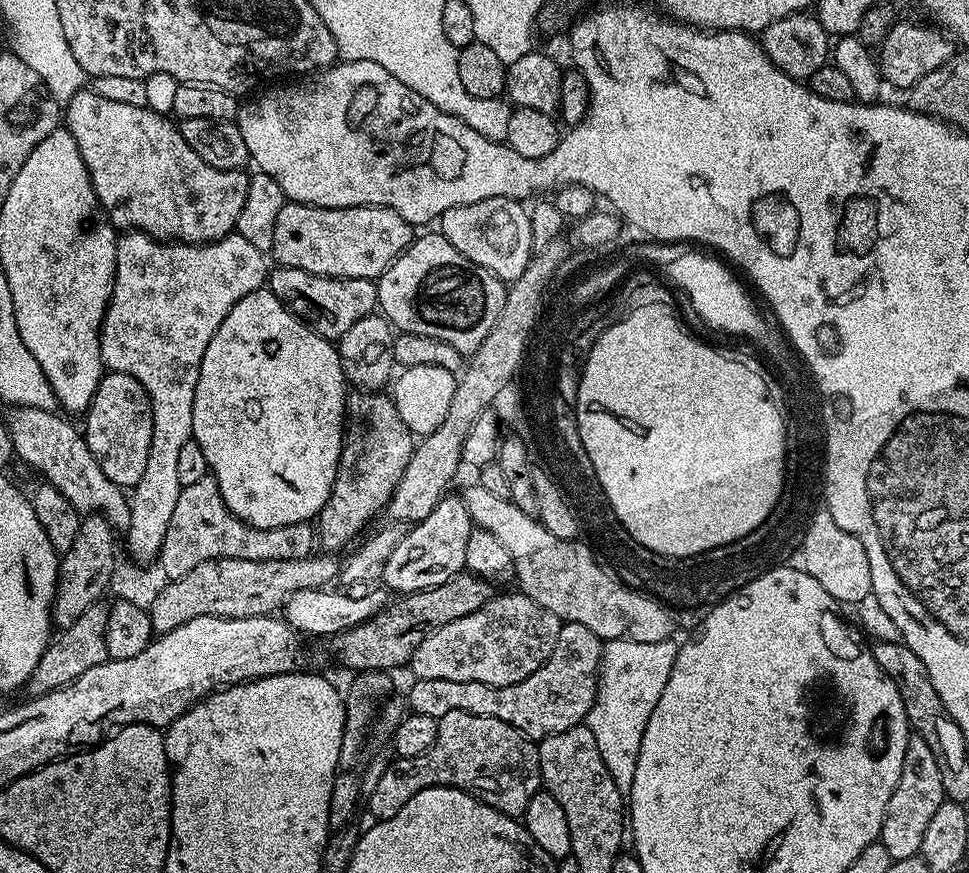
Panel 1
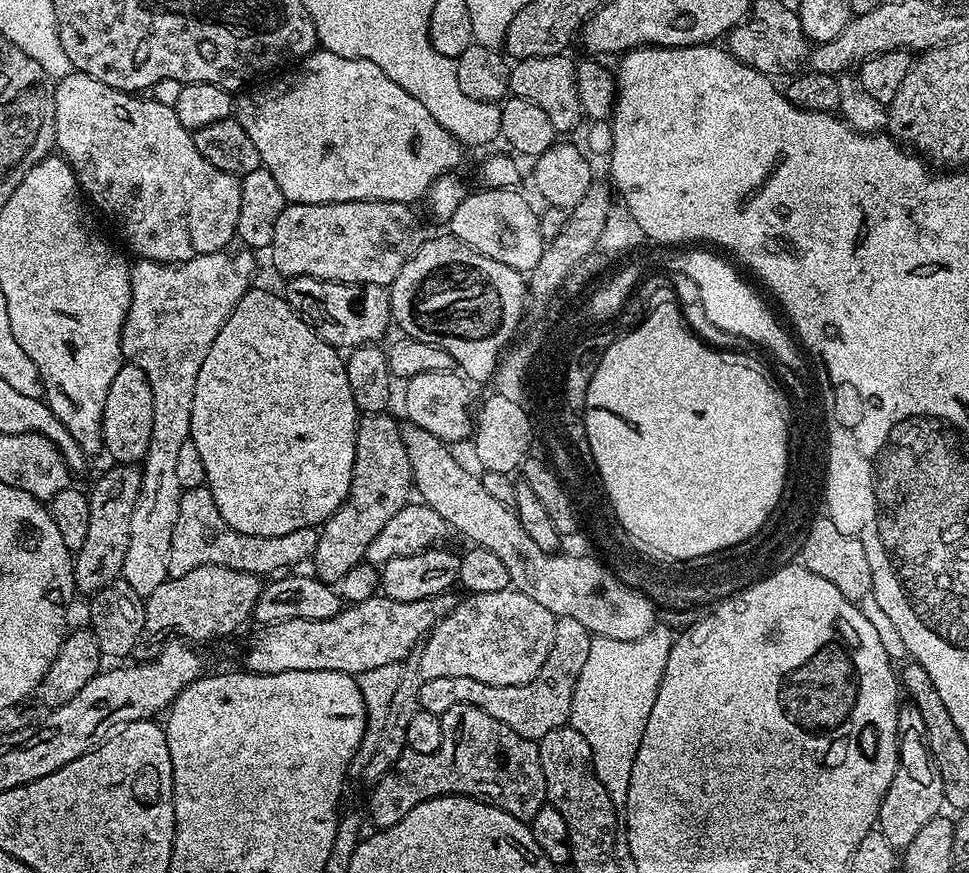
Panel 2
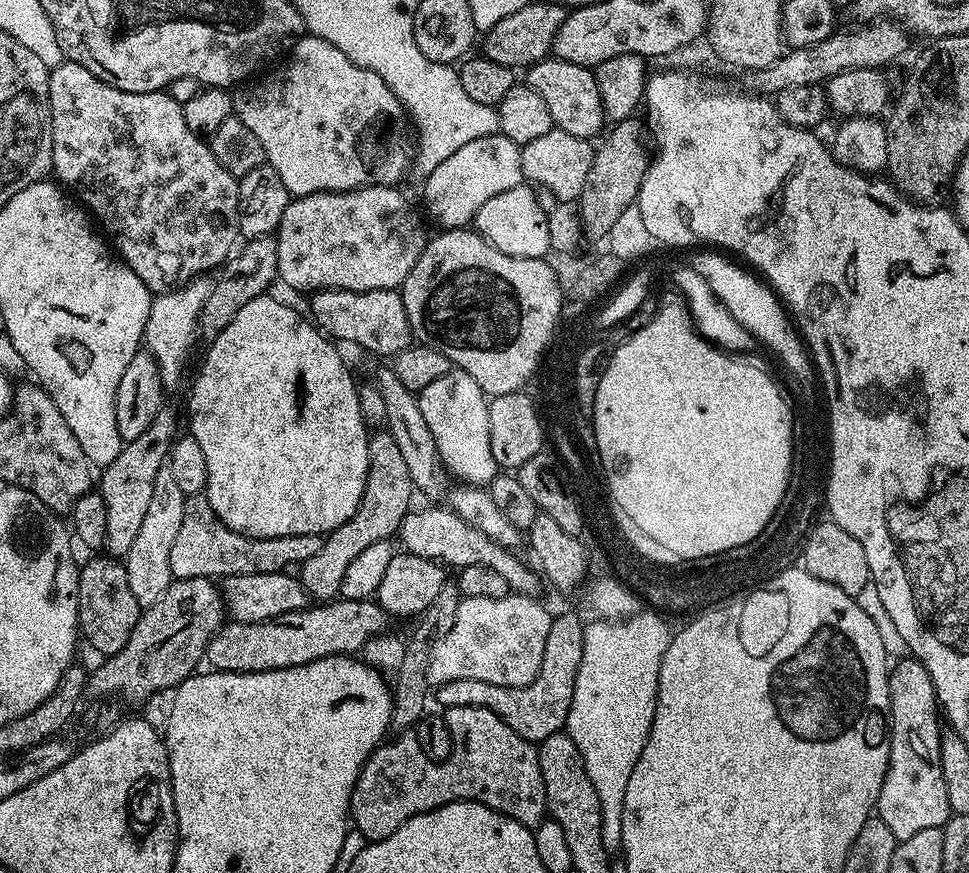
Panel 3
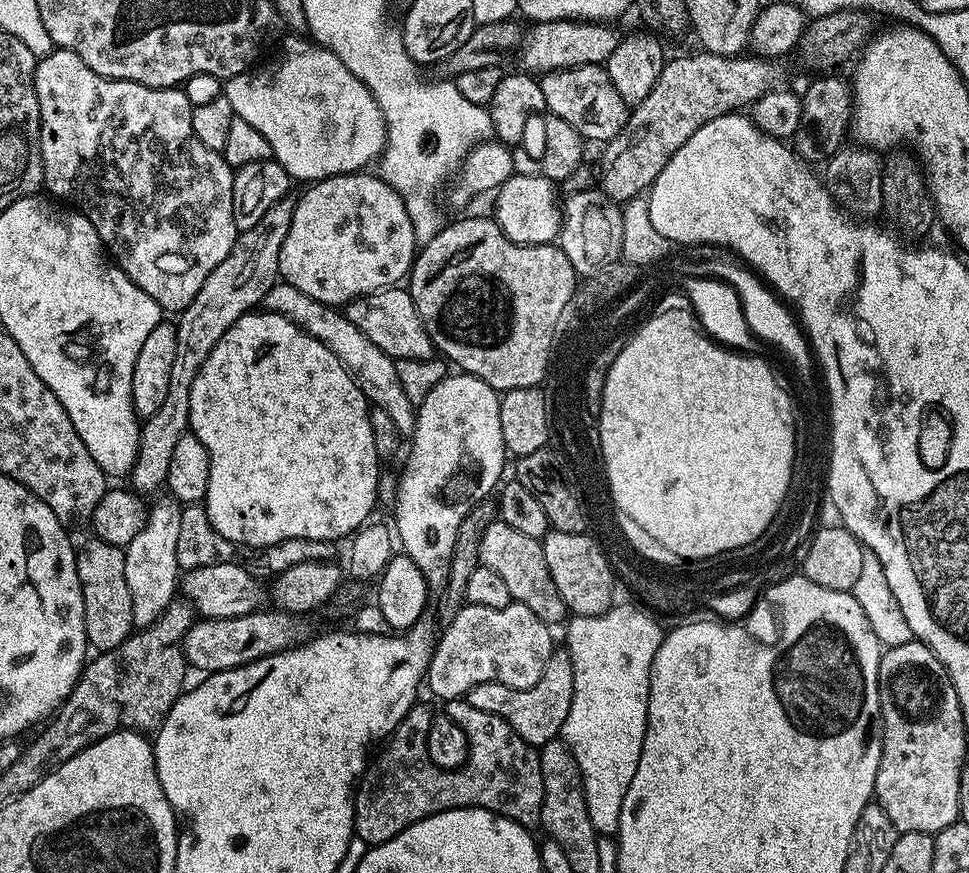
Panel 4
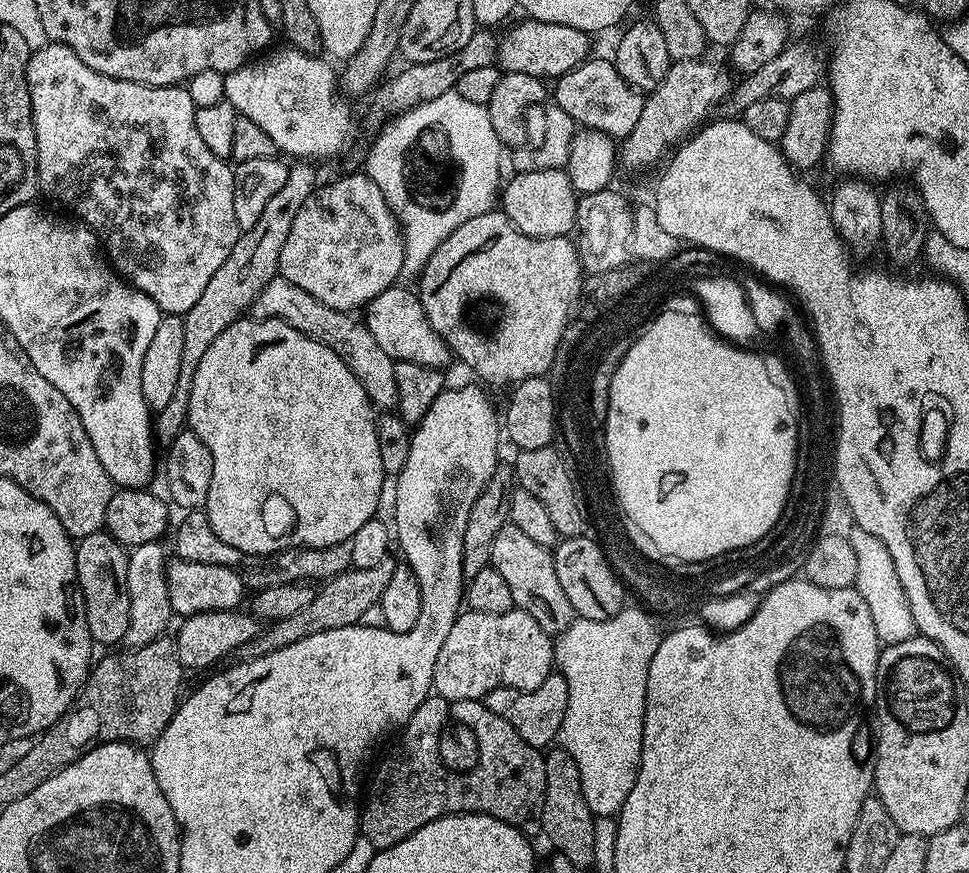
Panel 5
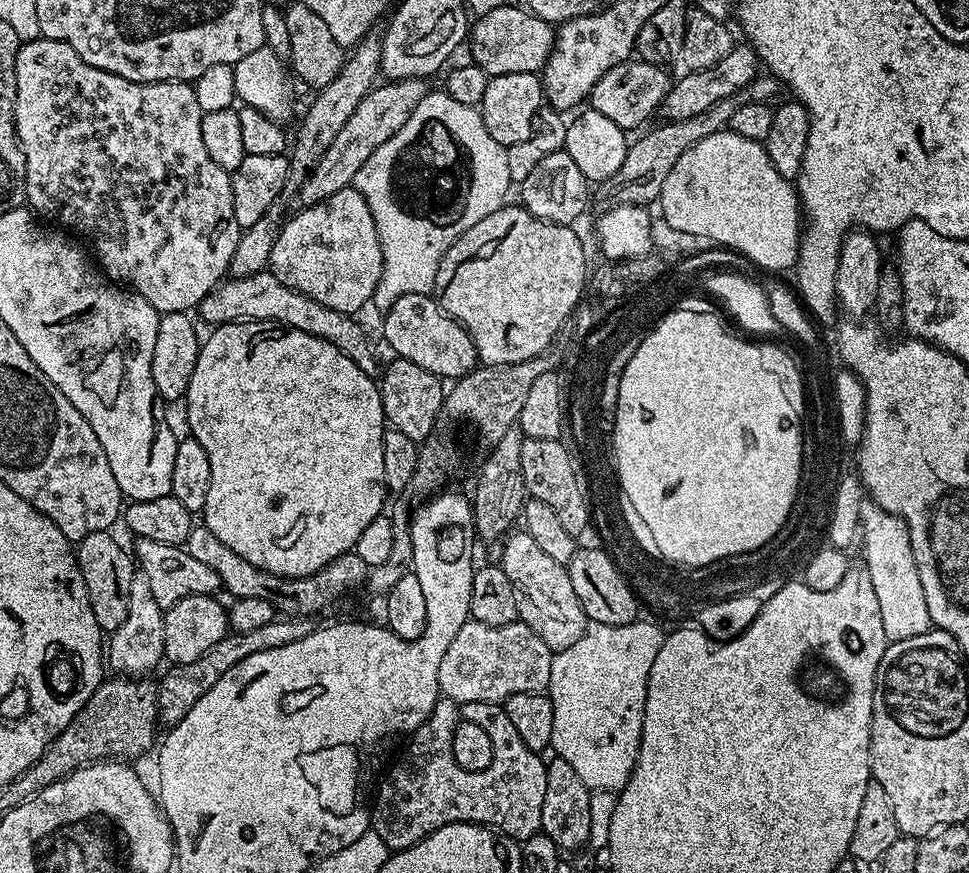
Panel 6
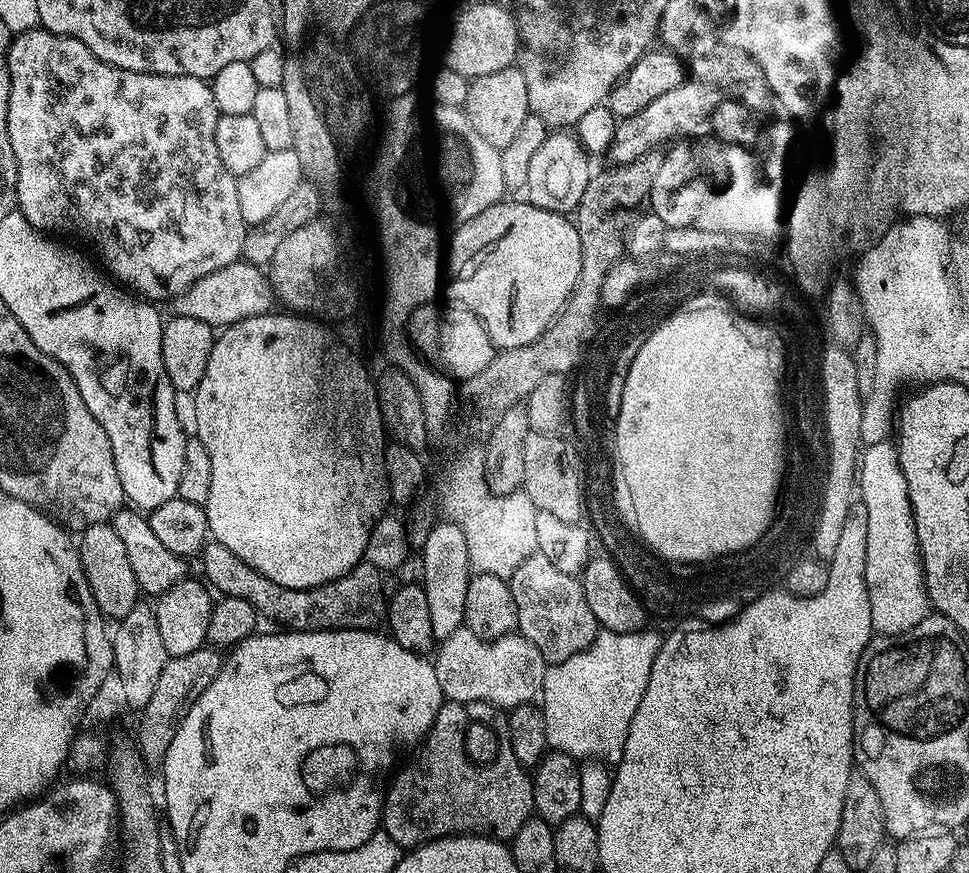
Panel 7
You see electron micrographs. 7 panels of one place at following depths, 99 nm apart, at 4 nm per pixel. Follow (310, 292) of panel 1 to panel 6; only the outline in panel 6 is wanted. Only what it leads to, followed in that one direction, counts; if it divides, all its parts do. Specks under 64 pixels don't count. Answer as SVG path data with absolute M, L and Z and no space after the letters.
M429 293L402 294L383 316L384 340L399 359L415 362L422 370L430 370L430 374L448 382L455 382L478 367L476 347L470 334L454 318L445 316Z

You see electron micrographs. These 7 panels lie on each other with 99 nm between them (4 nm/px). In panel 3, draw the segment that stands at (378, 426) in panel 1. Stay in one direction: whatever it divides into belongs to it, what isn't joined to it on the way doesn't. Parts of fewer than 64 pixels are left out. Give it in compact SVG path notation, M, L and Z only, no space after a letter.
M376 430L368 438L368 473L366 486L360 499L358 510L342 526L338 526L325 539L322 550L314 554L305 564L299 565L298 579L304 591L316 602L335 600L340 596L342 578L346 578L346 570L362 550L374 546L374 542L391 541L399 533L400 523L413 507L414 489L410 470L406 470L406 462L394 438L387 430Z

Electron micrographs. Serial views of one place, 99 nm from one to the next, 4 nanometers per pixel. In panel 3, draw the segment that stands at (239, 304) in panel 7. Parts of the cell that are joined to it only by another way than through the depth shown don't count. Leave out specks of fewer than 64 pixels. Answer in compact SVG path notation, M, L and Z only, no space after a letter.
M384 370L378 379L378 387L382 398L386 398L386 418L388 419L387 431L394 438L398 451L406 462L406 470L410 470L413 489L425 492L428 496L440 496L448 488L450 476L440 460L440 454L435 446L434 435L430 432L429 426L422 418L422 411L419 410L417 393L406 390L402 382L390 370Z

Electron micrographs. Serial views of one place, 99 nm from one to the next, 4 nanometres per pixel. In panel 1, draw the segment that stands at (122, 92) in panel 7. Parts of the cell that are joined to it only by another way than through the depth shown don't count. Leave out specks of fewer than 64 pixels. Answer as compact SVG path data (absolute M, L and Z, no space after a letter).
M82 90L68 100L62 120L68 132L74 134L74 142L78 142L96 201L117 229L145 232L156 240L181 244L209 244L235 229L238 214L242 214L242 202L246 202L247 171L218 170L202 162L202 158L186 146L186 138L182 138L179 127L167 115L152 112L139 103L127 104L124 100L111 100L88 91Z

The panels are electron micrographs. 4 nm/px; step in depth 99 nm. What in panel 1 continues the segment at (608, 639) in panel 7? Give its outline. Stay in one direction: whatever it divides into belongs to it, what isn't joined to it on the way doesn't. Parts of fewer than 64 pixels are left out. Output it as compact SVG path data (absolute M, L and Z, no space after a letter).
M669 638L662 642L630 642L610 640L604 644L604 657L600 660L600 674L596 677L596 697L590 706L586 723L594 742L598 742L598 754L614 778L614 786L625 798L634 786L634 769L638 766L638 750L642 750L642 734L646 734L646 722L670 682L670 670L674 670L678 644Z

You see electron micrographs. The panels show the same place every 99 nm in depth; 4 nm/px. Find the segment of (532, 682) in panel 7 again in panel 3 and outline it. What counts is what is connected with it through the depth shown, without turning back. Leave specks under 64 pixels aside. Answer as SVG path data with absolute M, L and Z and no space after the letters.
M509 594L503 596L502 598L463 598L461 599L460 605L458 606L458 614L454 621L453 628L450 629L450 634L446 634L446 638L442 638L442 642L438 642L438 646L434 646L434 654L430 654L430 666L428 667L428 683L432 686L439 686L441 684L446 684L448 682L458 682L462 678L474 678L477 682L494 682L494 686L502 686L503 688L521 688L526 686L530 682L534 682L534 678L538 674L538 670L542 666L542 654L546 650L546 634L550 634L550 626L552 625L553 613L551 611L547 612L542 605L539 604L539 599L533 598L531 596L521 596L519 594Z

